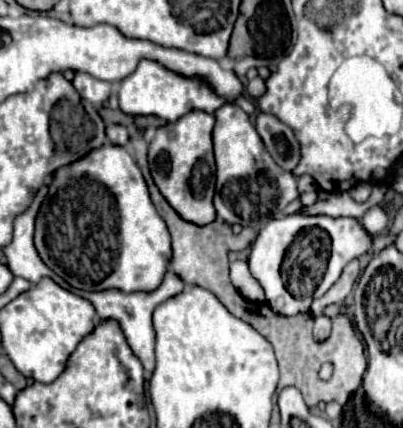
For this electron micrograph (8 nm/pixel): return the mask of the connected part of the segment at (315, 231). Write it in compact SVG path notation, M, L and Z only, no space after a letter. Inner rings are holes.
M284 216L278 220L270 220L260 232L258 238L252 242L250 252L250 272L262 284L266 292L266 302L276 314L294 316L300 312L308 312L310 304L320 298L342 274L344 266L352 260L362 256L368 248L372 248L372 236L362 228L356 218L330 218L330 216ZM302 234L308 234L308 246L302 240Z

